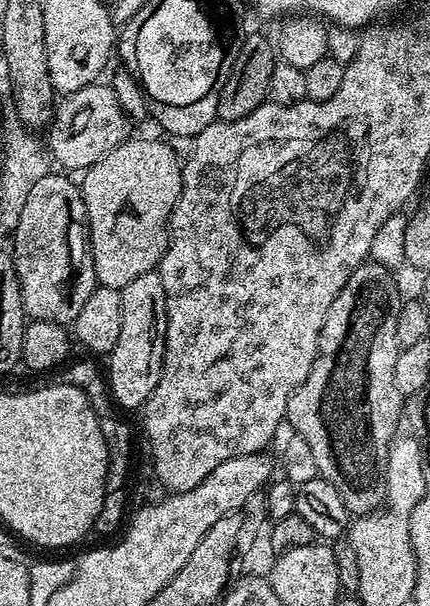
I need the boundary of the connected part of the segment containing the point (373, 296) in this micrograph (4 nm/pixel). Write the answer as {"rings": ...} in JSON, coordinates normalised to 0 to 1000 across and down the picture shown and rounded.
{"rings":[[[851,429],[842,432],[835,442],[826,442],[826,449],[807,462],[802,474],[788,482],[788,488],[779,488],[779,502],[770,502],[770,515],[760,515],[760,528],[751,528],[751,548],[737,563],[733,601],[723,607],[714,627],[705,627],[700,639],[672,655],[672,665],[663,675],[670,701],[681,701],[679,708],[686,715],[705,719],[705,726],[714,726],[723,748],[733,752],[740,784],[760,790],[770,799],[779,799],[788,818],[798,818],[802,837],[809,838],[814,850],[821,851],[865,848],[867,843],[888,840],[891,830],[898,827],[898,823],[893,825],[895,800],[900,800],[895,781],[900,779],[905,741],[919,718],[926,715],[923,701],[933,696],[937,652],[928,647],[928,640],[919,640],[919,594],[928,583],[928,569],[921,558],[921,525],[928,521],[933,512],[937,487],[933,488],[930,482],[923,480],[923,465],[914,460],[914,455],[919,452],[912,444],[900,439],[886,439],[865,429]]]}

